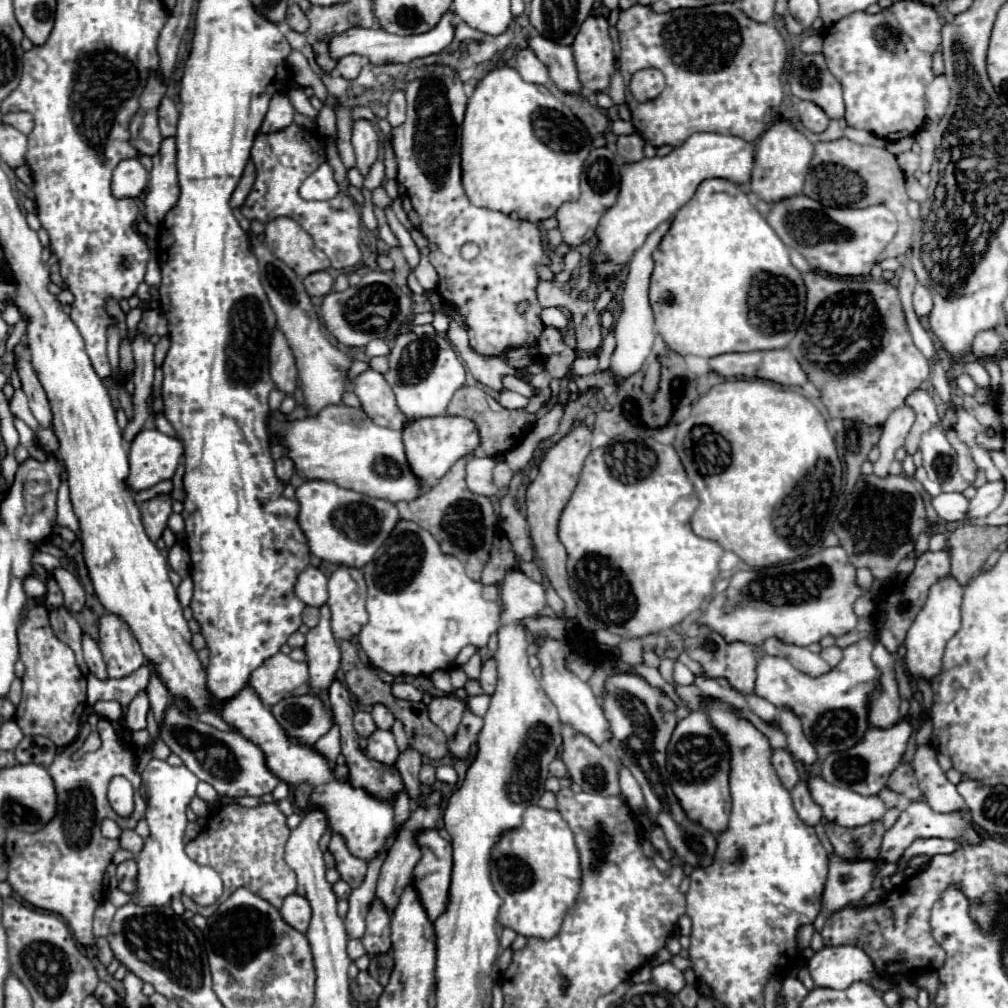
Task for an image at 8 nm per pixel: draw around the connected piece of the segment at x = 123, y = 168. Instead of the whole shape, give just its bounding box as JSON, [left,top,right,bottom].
[112,159,148,197]

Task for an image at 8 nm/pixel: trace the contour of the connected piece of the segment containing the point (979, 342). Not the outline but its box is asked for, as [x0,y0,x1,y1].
[972,329,1004,359]

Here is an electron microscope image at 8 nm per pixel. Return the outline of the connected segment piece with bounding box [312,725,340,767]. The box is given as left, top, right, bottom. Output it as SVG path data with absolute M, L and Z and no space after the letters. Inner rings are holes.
M332 725L332 729L322 735L314 745L312 745L322 757L326 757L326 761L330 763L330 767L336 765L336 757L340 755L340 731L336 725Z

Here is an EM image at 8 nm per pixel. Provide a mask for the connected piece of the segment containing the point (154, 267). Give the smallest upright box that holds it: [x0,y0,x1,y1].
[146,261,162,287]

